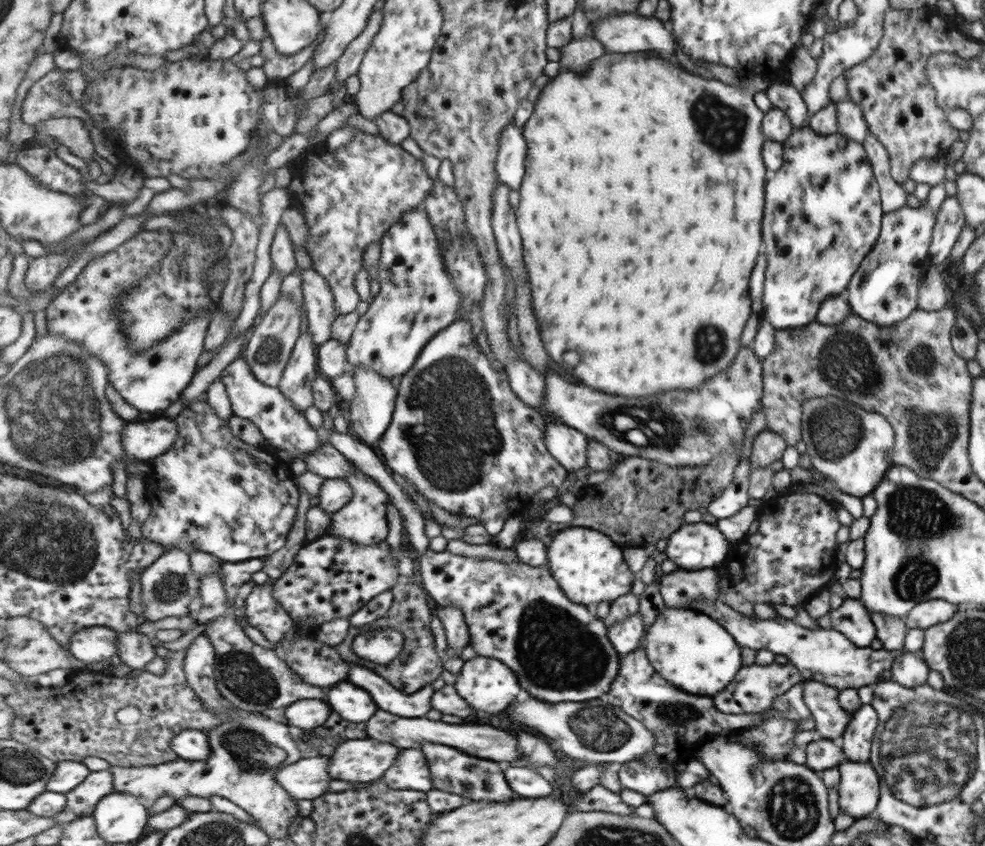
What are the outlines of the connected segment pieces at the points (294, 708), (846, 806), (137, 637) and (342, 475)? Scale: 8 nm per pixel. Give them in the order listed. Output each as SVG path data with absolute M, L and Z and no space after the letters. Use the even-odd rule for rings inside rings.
M300 700L286 707L286 723L294 730L321 729L331 716L331 706L323 700Z
M847 761L837 764L839 784L837 784L838 810L851 818L863 819L873 812L877 802L877 772L868 762Z
M137 631L117 633L118 654L129 667L142 671L157 656L155 646L151 643L153 638Z
M328 441L302 459L307 464L307 471L327 479L345 479L354 469L353 463Z

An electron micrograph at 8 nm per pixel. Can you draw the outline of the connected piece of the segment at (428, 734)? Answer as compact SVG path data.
M377 710L373 718L369 718L367 724L368 738L380 742L395 744L399 748L419 748L423 742L435 742L435 744L447 744L453 748L459 748L471 756L489 758L497 762L521 762L521 756L517 752L517 738L511 736L507 730L493 728L493 726L477 726L477 724L447 724L437 722L429 718L401 718L385 710Z

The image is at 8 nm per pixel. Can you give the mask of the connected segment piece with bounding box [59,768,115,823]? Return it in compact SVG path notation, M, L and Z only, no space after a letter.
M109 768L91 771L84 782L66 795L68 803L63 810L65 820L59 822L68 823L79 817L93 816L99 802L113 792L115 792L114 777Z

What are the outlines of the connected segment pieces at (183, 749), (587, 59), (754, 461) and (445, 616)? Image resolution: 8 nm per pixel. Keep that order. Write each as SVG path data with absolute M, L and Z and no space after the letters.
M196 729L183 731L171 741L171 748L186 761L207 762L211 757L211 744L205 731Z
M589 34L583 39L573 40L567 46L559 50L561 57L559 62L566 70L583 72L589 70L593 60L605 56L606 46L593 35Z
M764 429L752 438L751 452L748 456L749 471L768 466L780 460L786 442L774 432Z
M456 604L443 606L438 609L437 617L444 626L447 647L452 648L458 656L463 652L463 648L472 642L463 609Z

